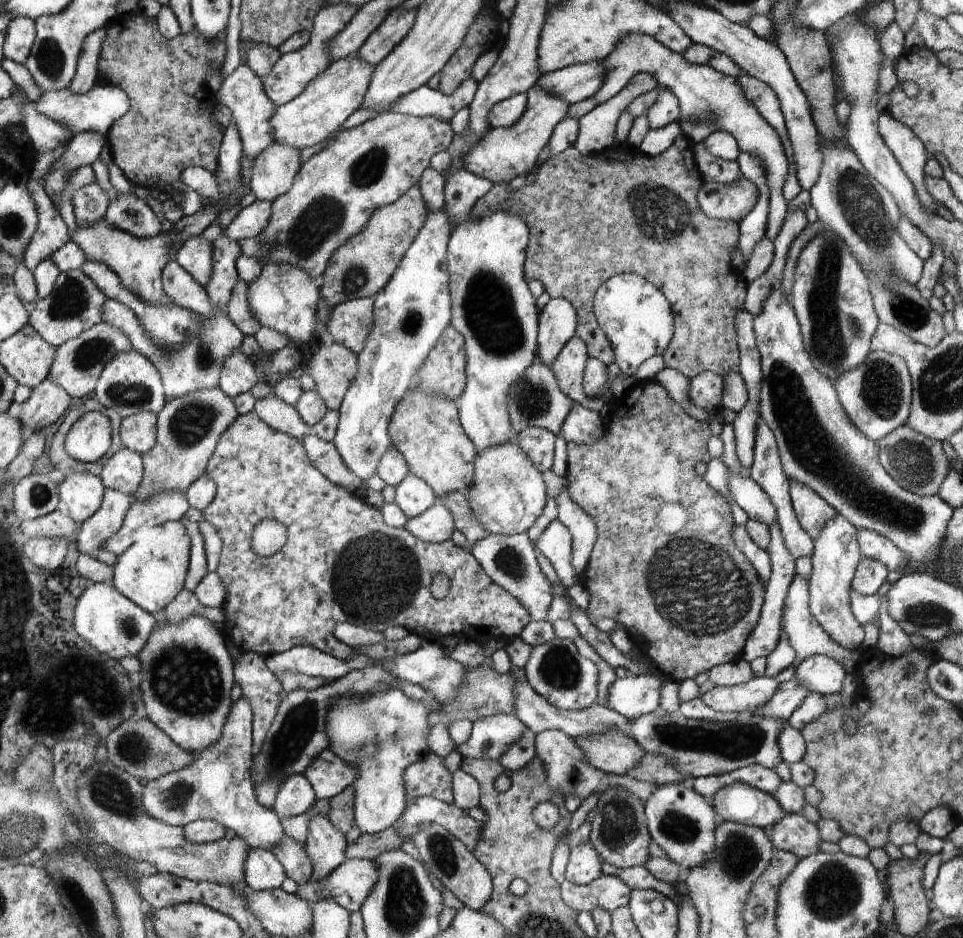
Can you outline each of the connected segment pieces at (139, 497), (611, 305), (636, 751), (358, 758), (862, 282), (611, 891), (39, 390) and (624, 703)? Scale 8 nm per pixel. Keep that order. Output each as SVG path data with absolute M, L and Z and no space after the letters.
M218 385L194 390L176 400L168 400L157 413L156 446L141 455L144 465L142 482L132 494L131 504L154 498L158 492L186 492L205 474L209 458L215 454L221 434L238 418L234 400L226 396Z
M636 273L617 274L605 280L596 291L593 311L614 350L614 363L626 377L634 377L640 364L648 358L660 356L675 332L670 302L656 286Z
M616 726L602 732L584 734L573 738L586 762L595 769L614 775L624 775L640 764L645 752L628 734L620 732Z
M402 689L386 690L376 694L356 693L348 696L340 696L334 700L334 704L326 712L326 736L330 740L330 750L350 764L356 772L358 778L354 780L354 818L355 825L361 834L378 834L387 828L393 827L398 818L402 816L406 808L406 790L402 784L404 770L418 762L427 752L427 735L430 730L428 716L430 712L439 710L440 704L435 700L430 702L420 702L420 700L408 697Z
M828 228L802 250L789 303L800 325L804 350L828 380L834 382L842 372L860 366L872 351L871 340L881 320L873 305L869 278L842 238Z
M602 875L586 886L568 881L561 884L562 900L566 906L579 913L591 914L594 908L604 908L611 913L630 902L630 893L630 888L620 878L612 875Z
M46 378L32 389L32 396L25 403L13 401L8 414L22 424L24 432L32 434L53 428L55 422L67 412L71 402L72 398L64 388Z
M654 674L616 677L608 690L608 708L630 718L654 713L659 709L660 686L665 680Z

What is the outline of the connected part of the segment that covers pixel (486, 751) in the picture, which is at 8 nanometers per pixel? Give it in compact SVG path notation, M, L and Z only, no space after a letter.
M496 714L491 719L478 719L474 722L468 742L460 744L457 751L463 757L504 761L510 746L514 746L524 730L525 724L515 714Z

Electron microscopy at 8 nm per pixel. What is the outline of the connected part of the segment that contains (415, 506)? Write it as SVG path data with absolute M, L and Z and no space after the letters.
M408 473L408 476L395 486L395 490L395 503L408 520L424 514L438 502L432 488L412 473Z

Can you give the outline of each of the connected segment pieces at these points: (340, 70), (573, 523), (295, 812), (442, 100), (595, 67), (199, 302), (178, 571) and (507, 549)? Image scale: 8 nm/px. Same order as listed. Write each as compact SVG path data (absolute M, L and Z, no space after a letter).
M357 55L331 62L322 74L318 74L306 86L300 96L276 107L270 120L274 141L301 151L329 139L342 128L346 119L362 106L372 74L374 66L366 64Z
M564 488L555 500L558 507L557 519L570 530L572 534L572 566L576 574L581 575L586 566L596 542L596 525L568 494Z
M304 775L288 776L278 786L278 796L274 802L274 812L279 820L306 814L317 803L310 782Z
M470 77L458 90L454 90L452 96L444 96L438 89L431 89L426 84L392 102L392 106L388 106L386 112L450 122L457 112L469 108L478 85L478 82Z
M604 61L587 62L541 75L536 80L536 86L540 86L546 94L562 98L566 104L573 105L592 98L602 88L604 76Z
M170 260L166 263L166 266L162 269L161 272L161 286L163 287L164 294L174 302L174 304L182 307L183 309L192 310L195 314L202 316L202 318L212 318L214 312L214 306L206 294L206 290L203 286L200 286L196 280L190 277L190 274L174 260Z
M168 521L166 524L155 526L143 531L136 542L124 550L124 554L117 556L117 562L113 565L114 588L132 600L136 606L146 610L148 614L158 616L174 598L180 590L184 589L184 582L188 572L190 562L191 538L186 530L186 526L180 521Z
M490 533L488 538L482 538L471 545L470 551L484 572L492 578L492 582L520 600L520 604L528 610L532 622L546 621L546 615L554 598L552 584L539 567L534 546L526 533L509 537Z

